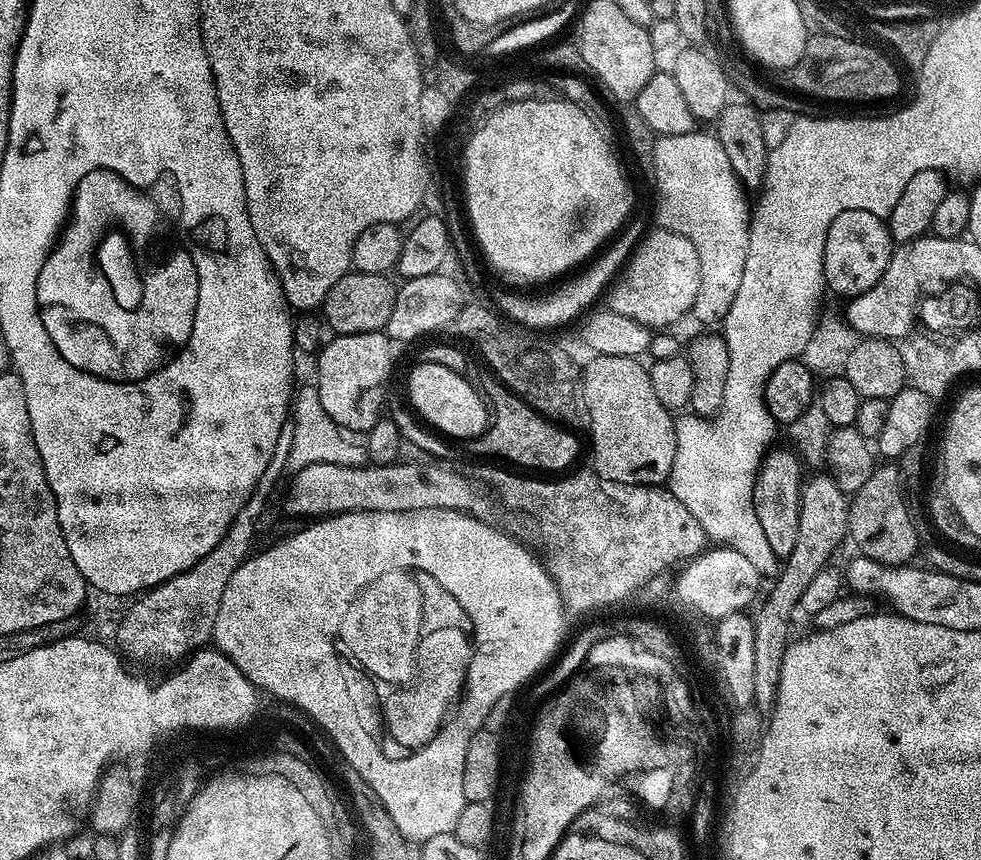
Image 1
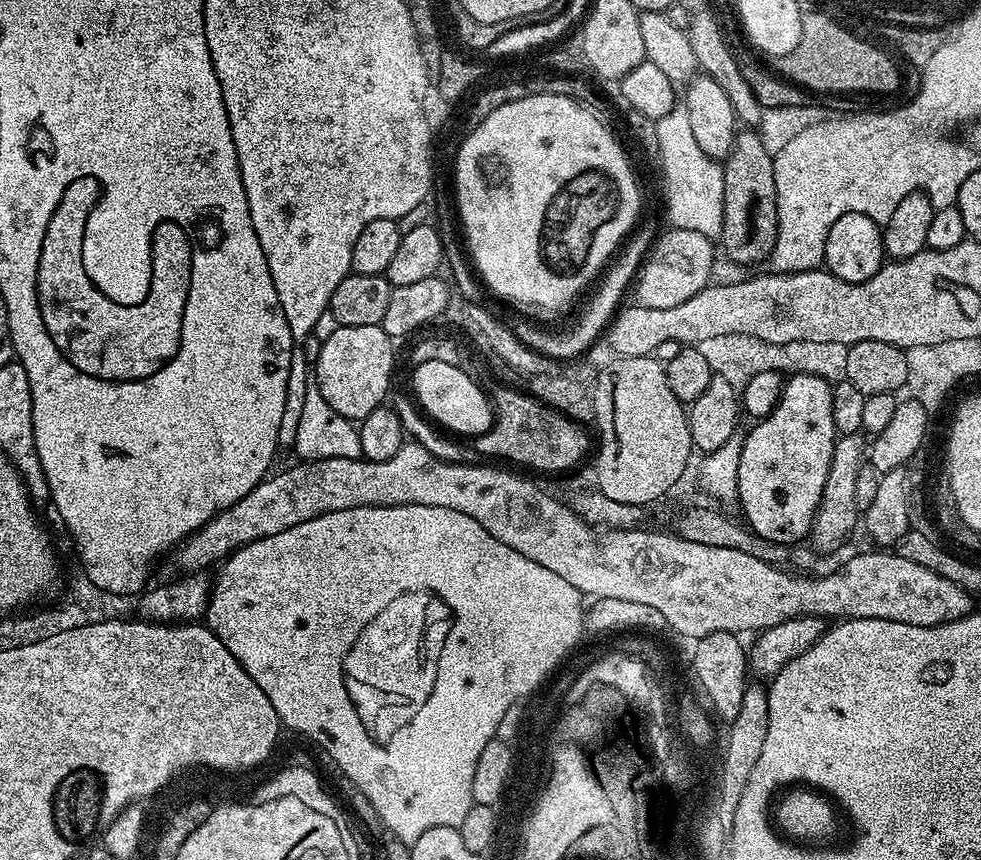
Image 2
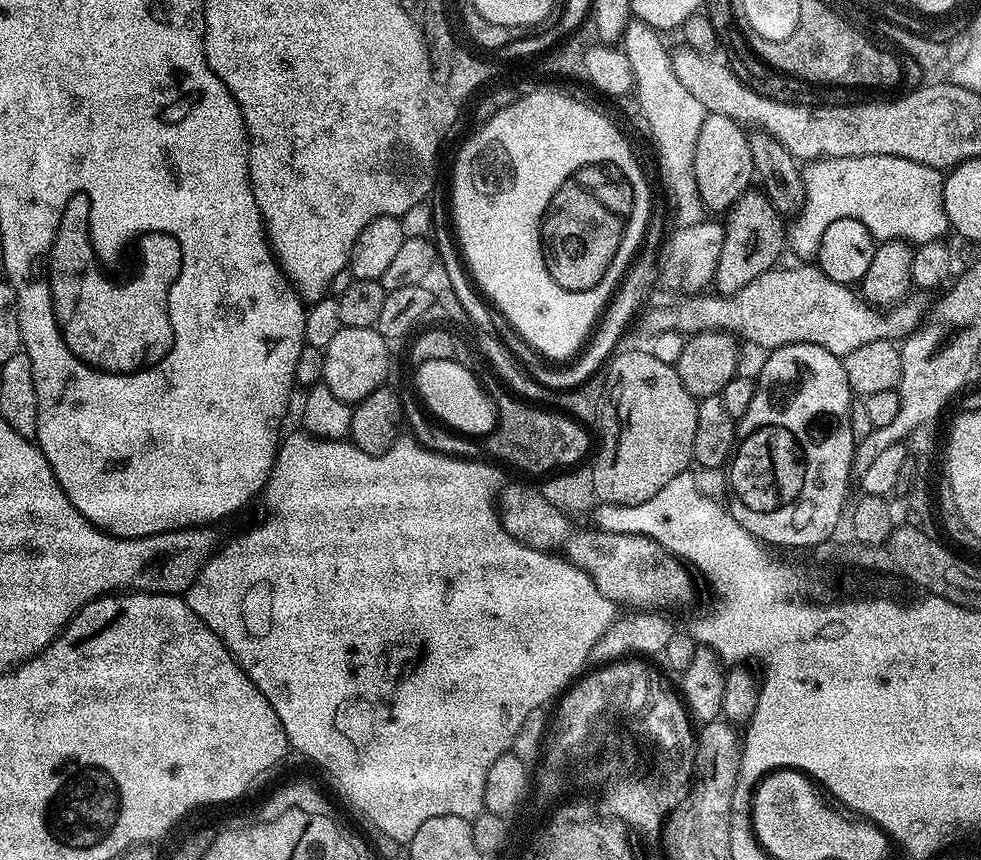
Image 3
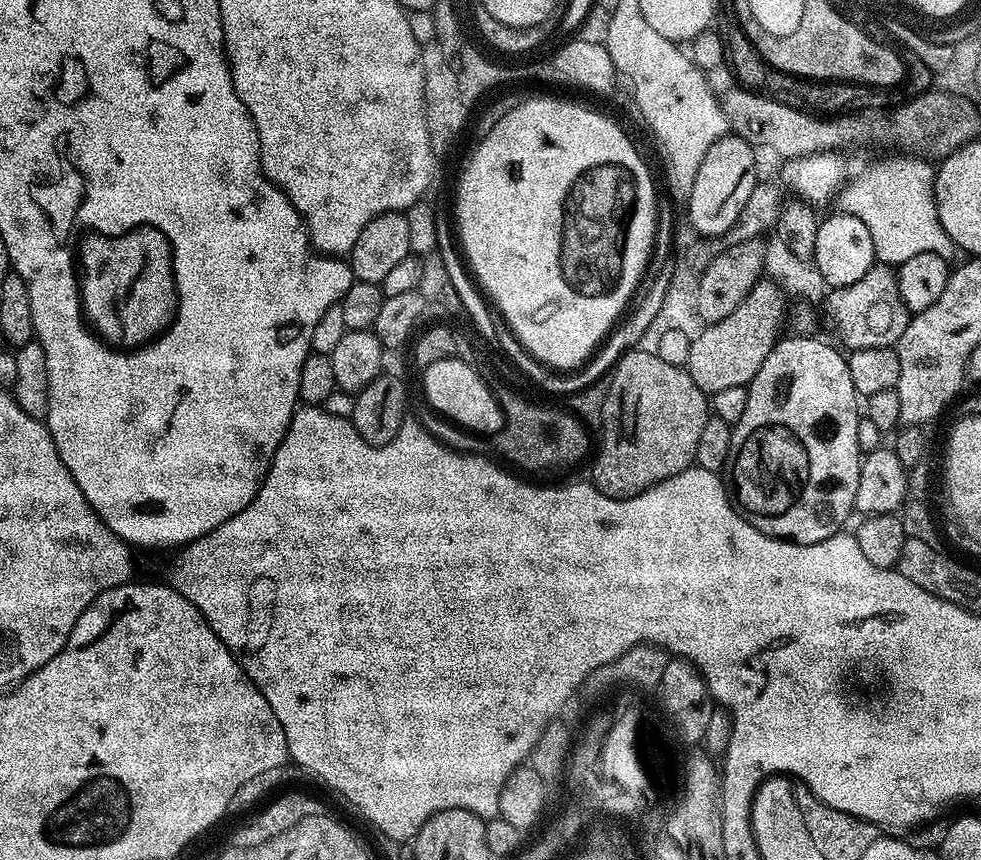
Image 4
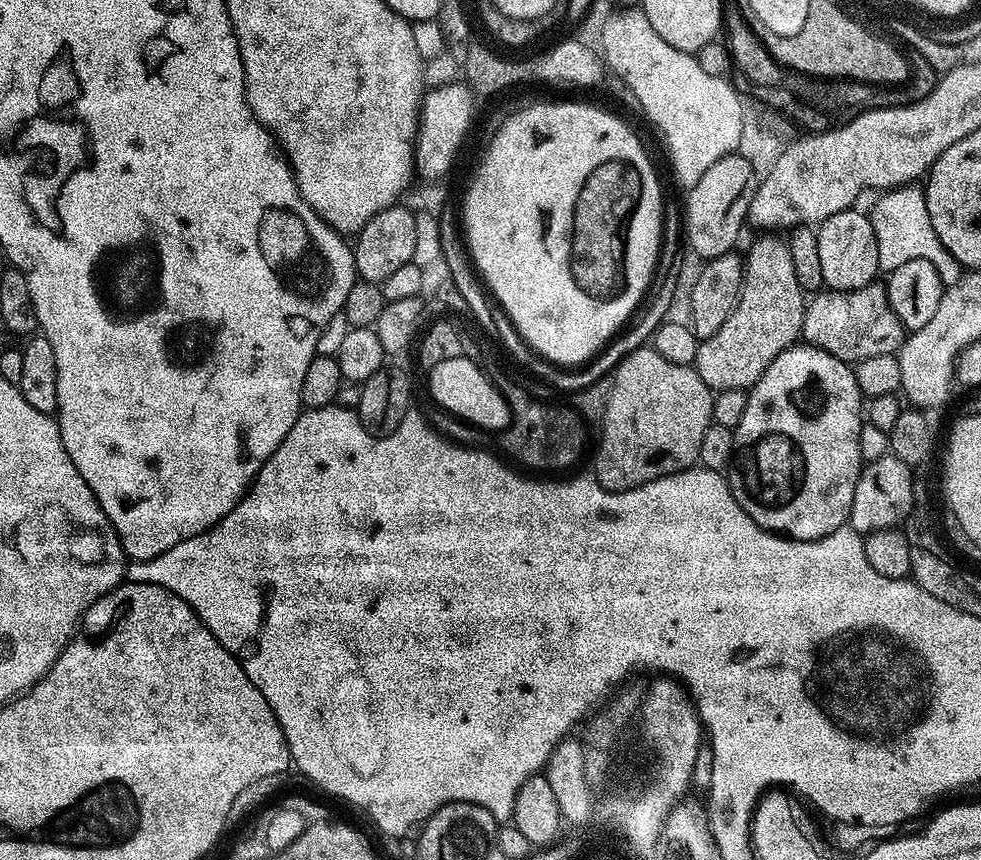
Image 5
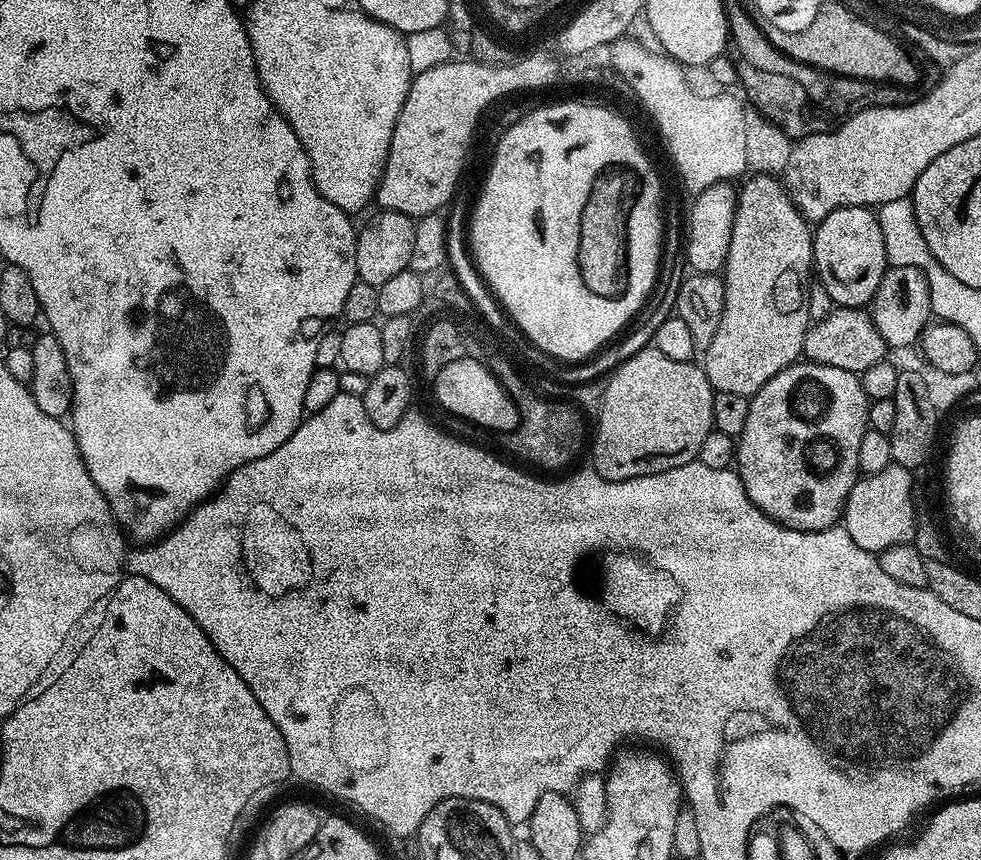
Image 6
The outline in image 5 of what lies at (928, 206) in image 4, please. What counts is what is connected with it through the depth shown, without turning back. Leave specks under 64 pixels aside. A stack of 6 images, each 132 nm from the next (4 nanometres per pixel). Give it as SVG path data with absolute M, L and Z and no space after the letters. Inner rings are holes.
M915 183L906 184L903 188L885 191L876 200L870 211L870 219L874 226L874 238L878 242L878 262L880 272L887 274L894 271L902 262L910 262L914 258L922 258L938 270L938 278L945 286L957 284L962 269L957 260L944 249L934 234L934 226L930 226L930 214L926 214L926 198L923 187Z

